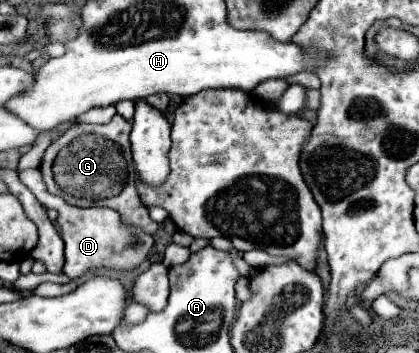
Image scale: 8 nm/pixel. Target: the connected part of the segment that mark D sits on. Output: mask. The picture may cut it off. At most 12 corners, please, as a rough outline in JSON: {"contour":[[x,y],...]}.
{"contour":[[38,170],[20,180],[58,210],[64,274],[100,268],[132,272],[154,236],[104,206],[70,206]]}

